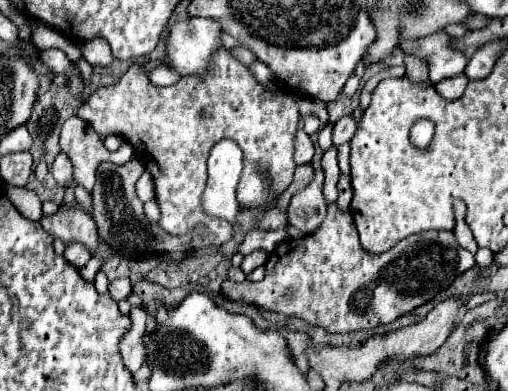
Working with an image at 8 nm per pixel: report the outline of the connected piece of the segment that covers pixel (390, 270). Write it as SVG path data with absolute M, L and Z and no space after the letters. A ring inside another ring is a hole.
M462 200L454 201L456 223L453 232L420 232L404 238L384 254L364 254L358 244L352 212L342 212L334 202L328 206L328 214L320 224L320 230L298 240L288 238L270 252L266 276L260 282L246 280L238 284L224 280L222 292L230 300L242 300L260 308L286 312L324 328L330 334L366 330L366 322L368 328L390 324L402 314L408 314L432 300L440 290L448 288L456 276L476 264L472 252L478 250L478 244L465 222L466 210ZM288 290L292 290L294 298L284 296Z

